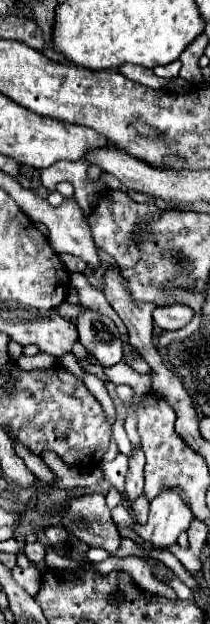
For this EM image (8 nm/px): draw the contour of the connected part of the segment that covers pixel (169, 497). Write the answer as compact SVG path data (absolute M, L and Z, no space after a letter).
M173 487L163 489L151 501L149 521L147 525L139 527L139 537L151 541L159 549L165 549L167 545L173 545L177 541L181 531L189 529L191 519L193 513L181 499L179 491Z

